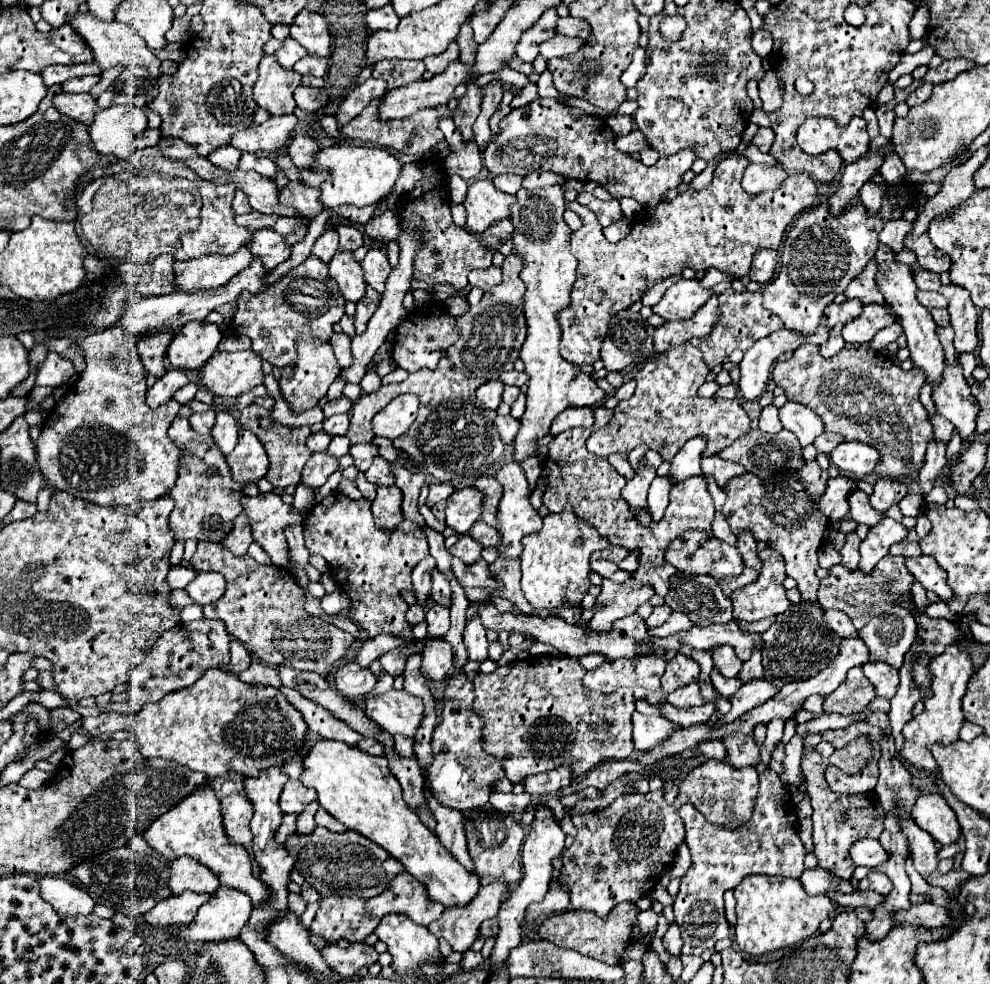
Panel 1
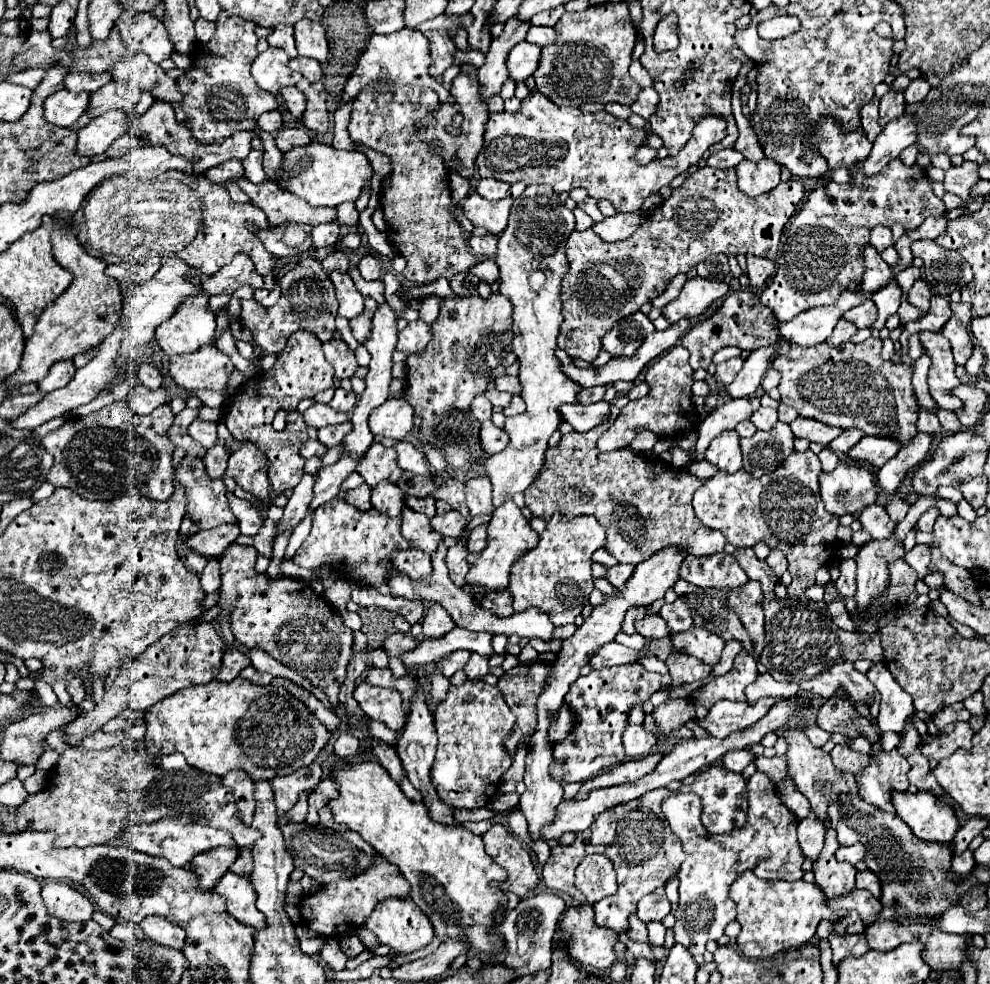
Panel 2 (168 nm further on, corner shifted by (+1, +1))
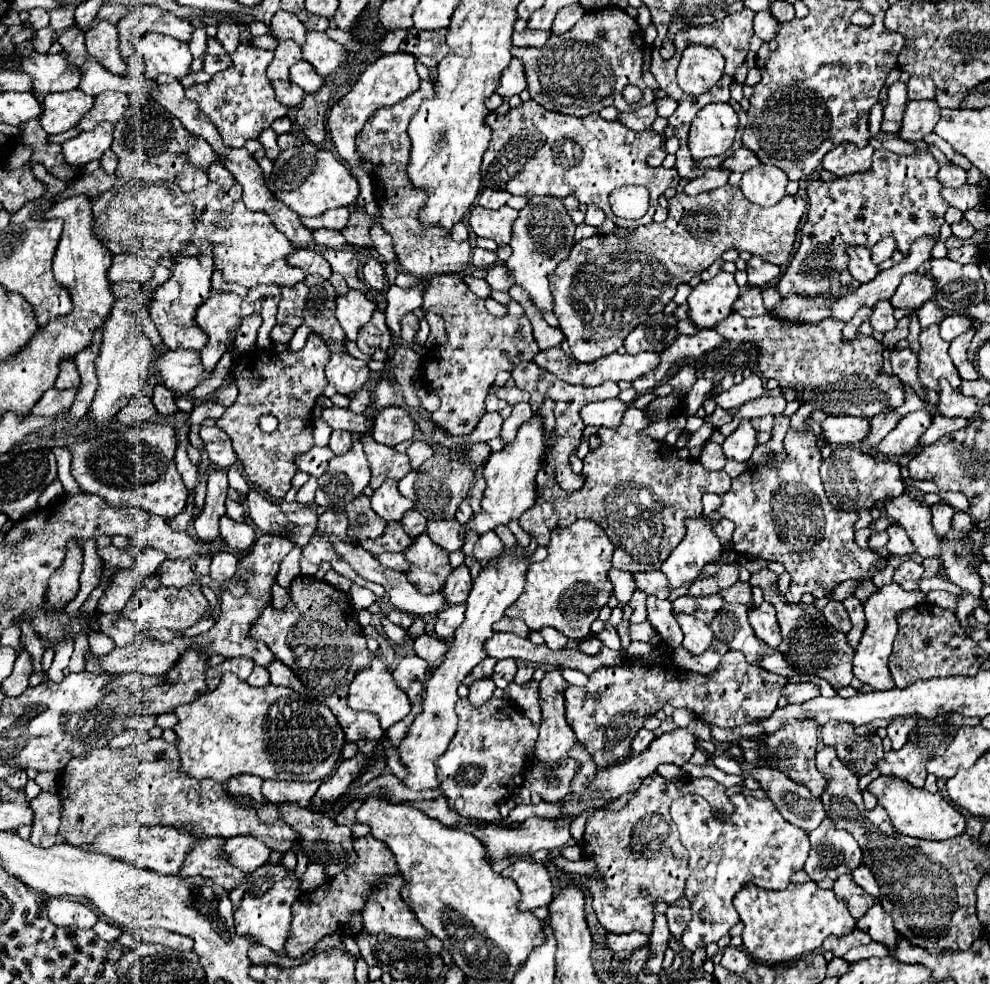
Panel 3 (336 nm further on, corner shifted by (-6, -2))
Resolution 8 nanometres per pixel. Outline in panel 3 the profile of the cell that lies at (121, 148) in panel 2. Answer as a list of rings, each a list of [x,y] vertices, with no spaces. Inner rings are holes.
[[[107,150],[107,152],[103,154],[103,158],[101,158],[101,168],[107,170],[107,174],[115,174],[117,162],[119,162],[119,160],[117,160],[115,152],[113,152],[113,150]]]

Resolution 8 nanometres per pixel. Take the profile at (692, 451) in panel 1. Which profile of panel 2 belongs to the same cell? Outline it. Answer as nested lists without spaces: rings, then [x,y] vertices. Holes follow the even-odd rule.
[[[758,397],[750,399],[730,399],[718,409],[714,409],[696,429],[698,439],[694,445],[694,451],[690,451],[690,461],[702,461],[704,451],[708,449],[710,441],[718,437],[722,431],[732,431],[740,421],[750,419],[752,413],[758,409]]]

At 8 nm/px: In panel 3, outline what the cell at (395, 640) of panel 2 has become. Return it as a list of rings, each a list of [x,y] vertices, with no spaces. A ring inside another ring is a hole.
[[[423,634],[419,636],[415,642],[413,642],[413,650],[417,656],[421,656],[423,660],[427,662],[435,662],[439,658],[443,658],[449,650],[447,642],[445,640],[439,640],[435,636],[429,636],[429,634]]]

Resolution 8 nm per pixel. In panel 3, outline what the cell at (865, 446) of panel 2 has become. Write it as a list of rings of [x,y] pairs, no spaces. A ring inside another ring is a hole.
[[[917,410],[907,414],[893,432],[889,432],[877,446],[883,456],[903,456],[909,454],[917,444],[921,434],[929,428],[933,414],[927,410]]]

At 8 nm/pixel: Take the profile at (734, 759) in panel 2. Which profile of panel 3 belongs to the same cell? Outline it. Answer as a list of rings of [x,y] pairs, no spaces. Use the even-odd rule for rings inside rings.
[[[761,766],[753,770],[753,778],[767,792],[767,798],[775,802],[779,814],[805,832],[811,832],[827,818],[821,800],[811,796],[801,784],[789,780],[781,770]]]

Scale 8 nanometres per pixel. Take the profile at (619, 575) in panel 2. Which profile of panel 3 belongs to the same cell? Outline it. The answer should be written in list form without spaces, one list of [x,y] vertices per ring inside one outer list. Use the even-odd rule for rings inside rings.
[[[647,570],[647,572],[637,572],[635,576],[635,584],[639,590],[647,592],[647,594],[655,594],[661,600],[667,600],[671,594],[667,576],[663,576],[663,572],[659,570]]]

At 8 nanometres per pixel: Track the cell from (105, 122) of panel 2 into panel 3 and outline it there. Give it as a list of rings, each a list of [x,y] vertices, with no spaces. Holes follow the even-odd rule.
[[[103,122],[91,132],[81,132],[79,136],[63,142],[65,162],[71,166],[85,166],[91,160],[101,160],[103,152],[111,148],[113,124]]]

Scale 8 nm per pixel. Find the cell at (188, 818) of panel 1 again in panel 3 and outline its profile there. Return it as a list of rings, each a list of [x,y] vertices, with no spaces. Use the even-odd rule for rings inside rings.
[[[129,824],[129,826],[115,826],[115,828],[107,828],[105,832],[101,832],[93,842],[91,842],[91,852],[95,854],[103,854],[103,856],[111,856],[113,860],[123,860],[123,862],[131,862],[135,864],[135,868],[143,870],[153,870],[159,872],[161,876],[173,876],[179,872],[187,848],[195,842],[195,836],[185,834],[185,832],[177,832],[175,828],[167,828],[167,826],[137,826],[137,824]]]

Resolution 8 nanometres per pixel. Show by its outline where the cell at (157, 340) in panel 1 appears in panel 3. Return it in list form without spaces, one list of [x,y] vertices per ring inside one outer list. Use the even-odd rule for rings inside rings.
[[[157,386],[153,390],[153,404],[157,408],[157,414],[167,418],[167,416],[173,416],[177,412],[177,406],[175,406],[175,396],[163,388],[163,386]]]

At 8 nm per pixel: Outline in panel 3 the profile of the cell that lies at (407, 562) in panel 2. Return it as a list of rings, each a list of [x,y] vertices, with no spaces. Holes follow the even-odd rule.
[[[383,552],[383,554],[377,556],[377,560],[385,568],[391,568],[391,570],[397,570],[397,572],[405,572],[409,568],[403,552]]]

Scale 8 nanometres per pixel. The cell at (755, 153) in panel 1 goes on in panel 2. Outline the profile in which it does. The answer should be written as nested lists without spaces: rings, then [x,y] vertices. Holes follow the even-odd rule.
[[[734,148],[730,149],[723,149],[718,153],[711,155],[707,159],[708,166],[718,168],[718,169],[725,169],[736,167],[740,161],[744,159],[744,155],[740,153],[740,151],[736,151]]]

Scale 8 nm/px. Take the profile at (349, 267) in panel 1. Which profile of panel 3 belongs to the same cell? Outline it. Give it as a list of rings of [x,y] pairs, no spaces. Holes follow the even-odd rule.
[[[349,290],[345,296],[337,298],[335,316],[345,330],[345,338],[355,342],[359,328],[371,320],[375,306],[367,300],[367,296],[359,290]]]

